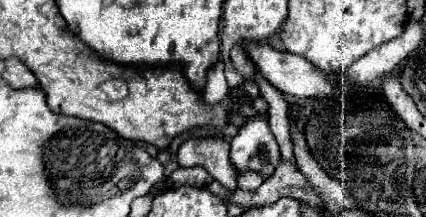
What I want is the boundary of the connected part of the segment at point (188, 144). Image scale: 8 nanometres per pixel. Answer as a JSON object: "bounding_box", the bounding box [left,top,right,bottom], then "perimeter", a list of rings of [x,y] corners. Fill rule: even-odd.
{"bounding_box":[179,138,237,192],"perimeter":[[[189,138],[179,146],[179,166],[191,168],[201,166],[205,168],[223,188],[229,192],[237,190],[235,170],[229,162],[229,144],[219,140],[207,138]]]}

